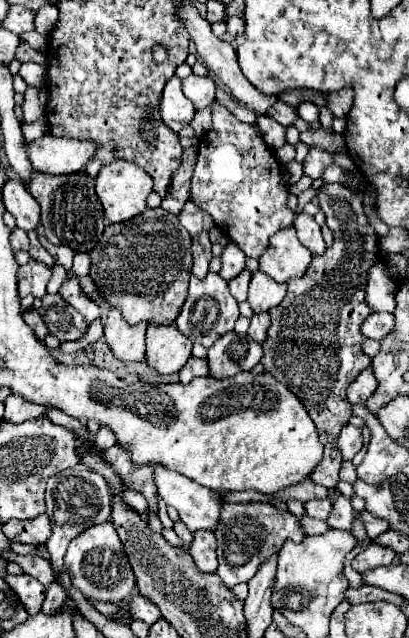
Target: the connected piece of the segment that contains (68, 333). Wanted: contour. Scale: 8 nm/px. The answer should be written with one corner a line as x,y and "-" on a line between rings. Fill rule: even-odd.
47,294
43,298
43,306
39,308
39,314
47,324
49,332
61,342
77,340
87,330
87,324
79,316
79,312
73,310
69,304
65,304
65,300
59,294

